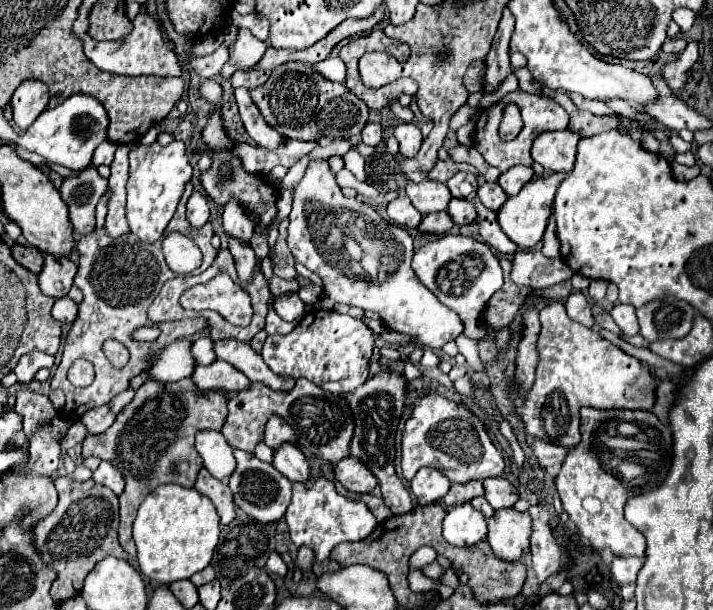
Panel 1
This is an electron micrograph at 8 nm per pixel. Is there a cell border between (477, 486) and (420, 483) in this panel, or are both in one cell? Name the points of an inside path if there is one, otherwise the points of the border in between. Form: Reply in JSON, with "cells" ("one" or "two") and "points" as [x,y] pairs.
{"cells":"two","points":[[441,502],[443,500],[443,497],[447,495],[447,493],[449,492],[450,486],[452,484]]}

